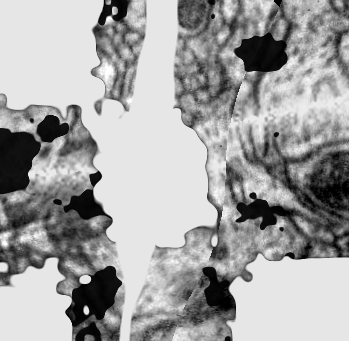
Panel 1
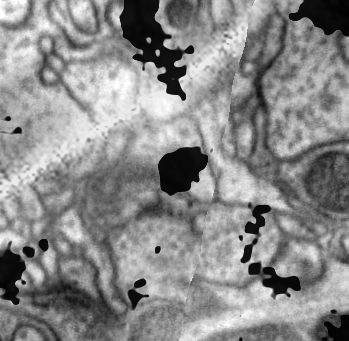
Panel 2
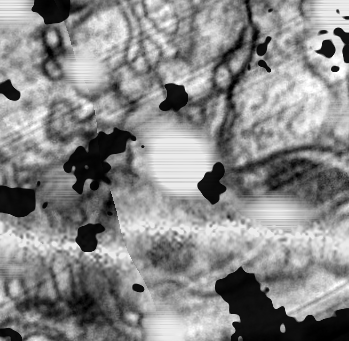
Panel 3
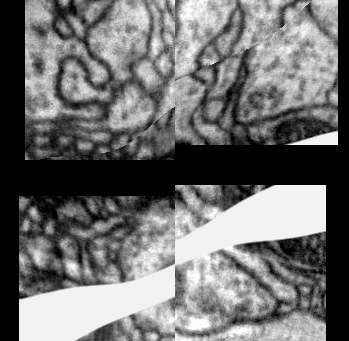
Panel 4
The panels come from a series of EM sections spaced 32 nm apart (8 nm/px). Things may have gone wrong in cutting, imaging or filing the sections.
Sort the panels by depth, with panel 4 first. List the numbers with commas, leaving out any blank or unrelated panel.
4, 3, 1, 2

